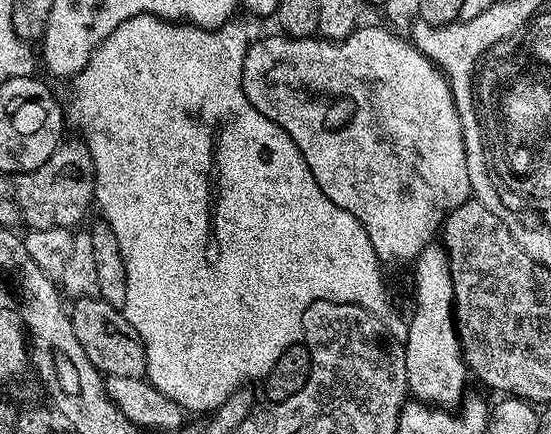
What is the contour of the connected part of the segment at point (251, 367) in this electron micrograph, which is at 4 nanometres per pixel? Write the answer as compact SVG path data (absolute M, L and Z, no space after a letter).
M158 16L127 18L91 54L87 66L72 77L73 97L67 100L67 120L78 128L91 154L95 186L93 195L96 207L101 207L104 223L111 226L119 242L123 262L127 266L127 298L123 311L127 322L139 334L145 347L145 376L167 398L177 403L186 413L211 414L237 389L246 387L248 380L264 381L271 366L279 362L279 354L291 346L302 343L303 314L316 300L330 300L344 304L360 304L382 324L392 325L397 312L389 305L389 296L381 285L381 272L371 238L355 218L347 214L315 182L303 154L291 138L271 118L259 114L243 90L243 58L251 43L251 36L238 22L224 24L222 28L197 28L193 24L161 20Z

